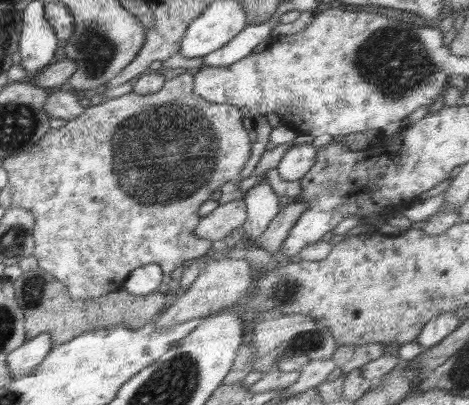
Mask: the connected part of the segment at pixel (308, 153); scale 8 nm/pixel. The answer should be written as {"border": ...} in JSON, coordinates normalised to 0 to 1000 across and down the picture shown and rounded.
{"border":[[[667,356],[618,365],[588,412],[595,437],[603,447],[642,442],[672,402],[674,385],[676,368]]]}

